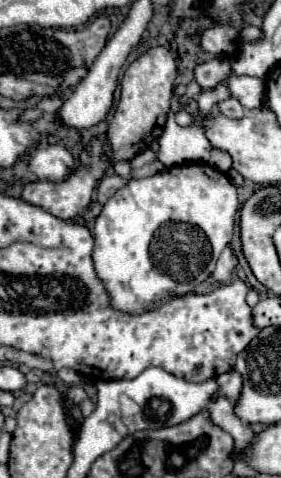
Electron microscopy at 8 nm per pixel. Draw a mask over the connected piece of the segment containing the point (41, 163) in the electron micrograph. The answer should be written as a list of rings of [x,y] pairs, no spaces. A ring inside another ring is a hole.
[[[49,144],[49,146],[37,148],[31,154],[29,168],[41,180],[63,182],[77,168],[77,160],[73,158],[73,154],[65,146],[61,146],[61,144]]]

